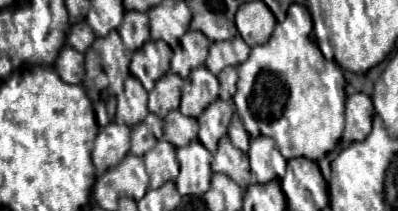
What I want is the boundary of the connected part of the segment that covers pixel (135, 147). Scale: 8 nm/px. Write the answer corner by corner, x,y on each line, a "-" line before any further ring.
148,118
132,127
132,149
130,149
130,153
138,155
138,157
142,157
146,151
150,151
156,145
156,137
144,122
148,123

